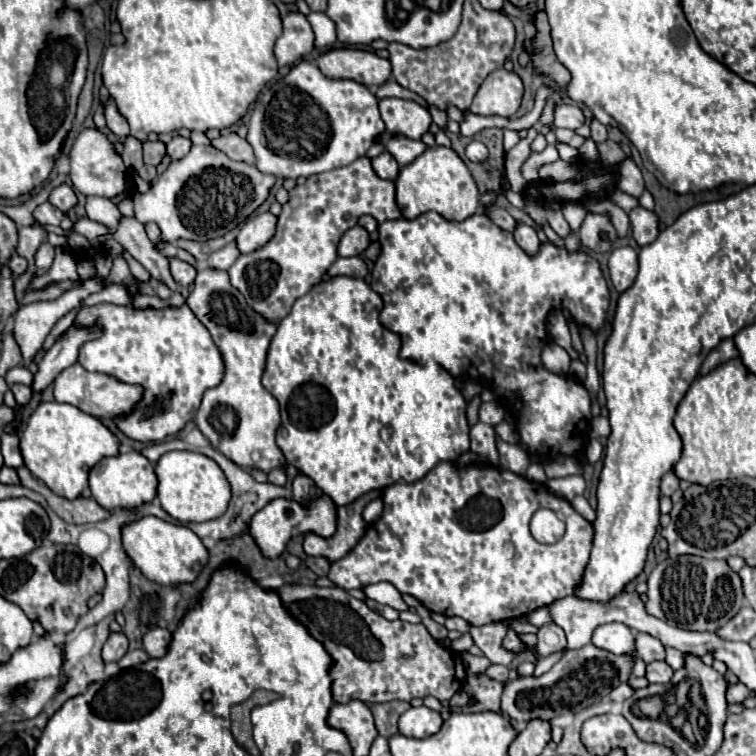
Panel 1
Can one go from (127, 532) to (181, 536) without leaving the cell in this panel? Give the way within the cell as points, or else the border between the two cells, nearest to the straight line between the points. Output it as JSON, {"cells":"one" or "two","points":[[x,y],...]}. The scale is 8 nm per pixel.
{"cells":"one","points":[[162,527]]}

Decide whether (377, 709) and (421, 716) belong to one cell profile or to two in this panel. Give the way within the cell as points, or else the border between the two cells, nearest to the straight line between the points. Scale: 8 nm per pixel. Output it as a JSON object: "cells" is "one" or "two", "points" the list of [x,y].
{"cells":"two","points":[[399,732],[397,726],[398,719],[400,718],[400,715],[402,715],[402,713],[405,713],[411,706]]}

